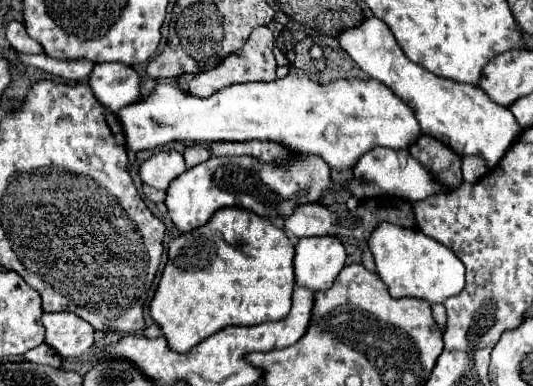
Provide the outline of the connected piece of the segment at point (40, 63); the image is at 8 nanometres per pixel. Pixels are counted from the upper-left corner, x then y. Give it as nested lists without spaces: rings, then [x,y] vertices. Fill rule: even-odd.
[[[17,52],[17,58],[23,60],[25,64],[35,64],[37,68],[41,68],[53,76],[65,78],[65,80],[85,80],[95,66],[91,60],[55,60],[47,54],[33,56],[33,54],[19,54]]]

